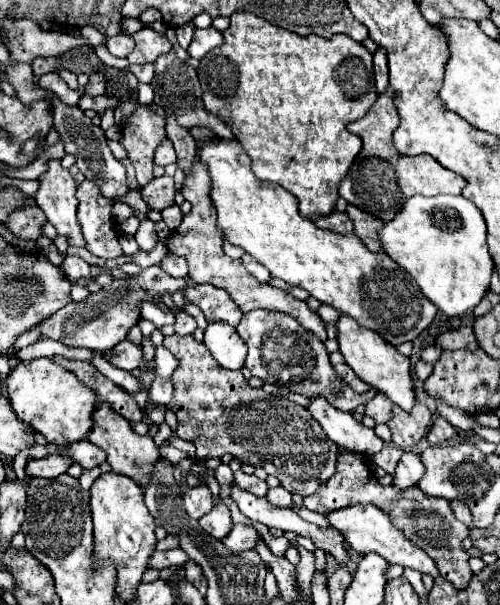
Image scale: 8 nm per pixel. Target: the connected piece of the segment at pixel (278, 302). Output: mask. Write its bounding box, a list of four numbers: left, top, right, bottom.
[168,126,326,342]

